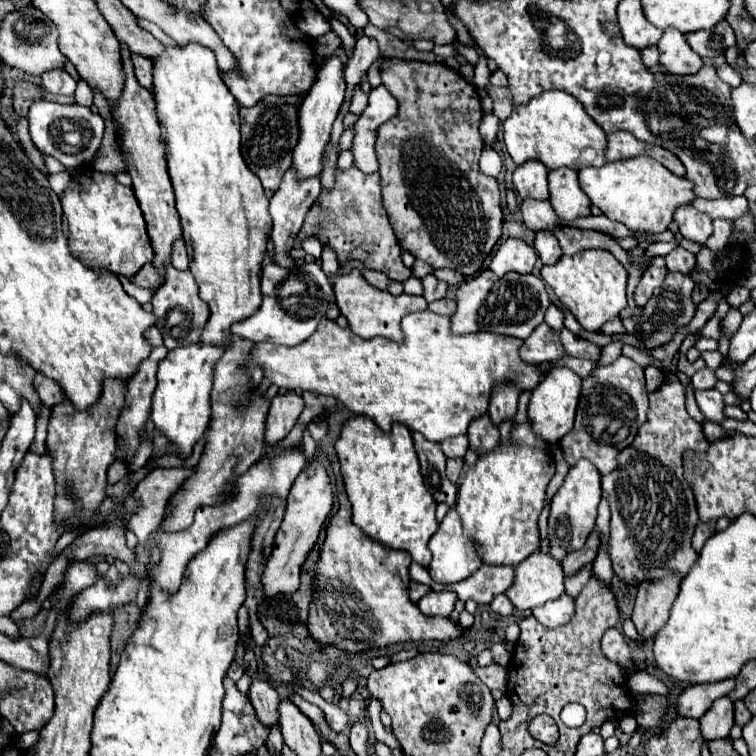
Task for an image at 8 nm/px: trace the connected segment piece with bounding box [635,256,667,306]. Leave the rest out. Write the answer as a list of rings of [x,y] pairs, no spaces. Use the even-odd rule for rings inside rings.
[[[655,256],[647,268],[647,272],[643,274],[643,278],[639,280],[637,288],[635,288],[635,302],[637,306],[645,306],[647,300],[651,298],[653,290],[657,286],[663,284],[663,278],[667,274],[667,268],[665,268],[665,258],[663,256]]]

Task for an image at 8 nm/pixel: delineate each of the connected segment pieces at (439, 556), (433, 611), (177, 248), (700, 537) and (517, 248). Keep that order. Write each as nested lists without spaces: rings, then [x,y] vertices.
[[[455,510],[447,512],[439,530],[431,536],[429,550],[433,552],[429,574],[441,584],[461,582],[483,566],[475,542],[461,532],[461,520]]]
[[[429,592],[427,596],[423,596],[417,604],[419,610],[427,616],[449,616],[453,612],[457,594],[455,592]]]
[[[183,238],[173,244],[173,266],[177,270],[187,270],[189,268],[189,258],[187,258],[187,250],[185,250]]]
[[[699,522],[697,528],[695,528],[695,534],[693,534],[693,548],[695,552],[701,552],[703,544],[713,536],[715,532],[715,522]]]
[[[507,238],[495,252],[489,268],[497,276],[503,276],[507,272],[529,274],[533,270],[535,262],[537,262],[537,254],[527,242],[517,240],[517,238]]]

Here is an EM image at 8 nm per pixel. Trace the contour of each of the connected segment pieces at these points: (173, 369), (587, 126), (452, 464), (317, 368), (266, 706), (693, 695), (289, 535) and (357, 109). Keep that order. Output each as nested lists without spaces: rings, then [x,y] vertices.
[[[187,344],[171,350],[165,360],[159,364],[157,372],[157,388],[153,394],[153,408],[151,408],[151,420],[155,422],[155,428],[165,432],[165,436],[173,438],[179,452],[183,456],[189,456],[195,442],[205,432],[209,420],[211,420],[211,404],[209,404],[209,392],[213,386],[213,368],[217,360],[223,356],[223,346],[211,346],[211,344]]]
[[[547,90],[529,100],[527,104],[515,106],[511,116],[503,122],[503,138],[507,152],[515,164],[523,164],[531,158],[541,160],[549,170],[561,166],[581,170],[585,166],[605,164],[605,132],[597,126],[593,118],[589,118],[585,106],[567,92]]]
[[[449,458],[447,460],[447,476],[451,482],[457,482],[459,476],[461,476],[461,470],[463,470],[463,460],[461,458]]]
[[[431,310],[407,314],[401,322],[405,334],[403,342],[391,342],[385,338],[363,340],[355,336],[349,328],[341,328],[337,322],[325,318],[317,326],[315,334],[297,346],[277,346],[271,342],[259,342],[247,354],[245,372],[249,364],[255,364],[263,372],[263,380],[271,382],[277,388],[285,390],[307,390],[315,396],[331,396],[341,402],[349,412],[369,416],[381,430],[391,432],[393,424],[405,424],[407,428],[421,432],[427,440],[443,442],[445,438],[467,434],[467,426],[473,418],[487,412],[489,394],[495,382],[511,380],[521,390],[531,390],[541,382],[539,366],[525,364],[519,358],[519,346],[523,340],[491,334],[491,332],[473,332],[473,334],[453,334],[451,316],[441,316]]]
[[[253,678],[251,688],[249,688],[249,700],[259,716],[259,720],[271,728],[273,724],[277,724],[277,704],[279,704],[279,694],[273,686],[269,686],[267,680],[261,678]]]
[[[735,678],[721,680],[715,684],[695,684],[689,686],[681,696],[679,696],[679,714],[681,716],[691,716],[691,718],[701,718],[713,700],[727,696],[735,688]]]
[[[307,428],[303,433],[302,446],[309,464],[307,464],[307,468],[303,469],[301,476],[297,476],[297,484],[293,484],[293,488],[287,496],[287,510],[285,510],[281,528],[275,534],[273,554],[269,556],[269,560],[265,564],[265,574],[263,574],[263,580],[261,580],[263,590],[265,590],[265,598],[273,598],[277,594],[291,594],[299,588],[301,566],[303,566],[307,554],[311,552],[311,548],[315,546],[317,536],[321,532],[321,526],[323,526],[325,518],[329,516],[329,512],[333,508],[331,478],[329,478],[325,466],[321,462],[313,460],[317,444]]]
[[[357,88],[357,92],[353,92],[349,112],[353,112],[353,114],[363,114],[363,110],[367,108],[367,98],[369,98],[369,94],[363,92],[361,88]]]

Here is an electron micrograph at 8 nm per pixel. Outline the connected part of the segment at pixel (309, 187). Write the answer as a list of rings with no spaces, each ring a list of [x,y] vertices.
[[[289,168],[283,176],[283,182],[279,186],[279,190],[273,194],[271,198],[271,204],[269,204],[269,214],[273,218],[273,230],[271,230],[271,240],[275,242],[275,264],[281,264],[285,268],[291,268],[293,266],[293,260],[289,256],[293,244],[295,244],[295,236],[299,232],[299,228],[303,226],[303,220],[305,220],[305,214],[307,210],[311,208],[311,204],[317,200],[321,192],[321,182],[319,182],[319,174],[313,176],[313,178],[299,178],[297,176],[297,170],[295,168]]]

